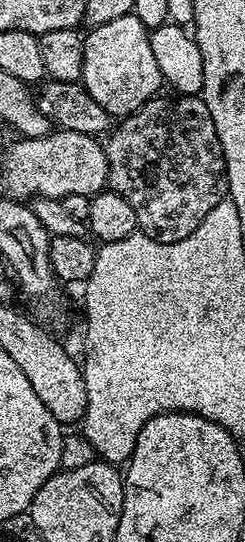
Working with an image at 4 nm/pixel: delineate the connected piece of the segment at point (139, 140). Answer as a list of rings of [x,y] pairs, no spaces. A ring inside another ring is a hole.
[[[158,95],[129,117],[120,118],[104,142],[109,168],[108,188],[131,203],[138,230],[160,245],[187,239],[187,235],[211,215],[212,209],[226,200],[229,191],[223,147],[219,143],[219,131],[215,131],[215,119],[211,119],[211,111],[207,111],[207,103],[197,95],[165,96]]]

